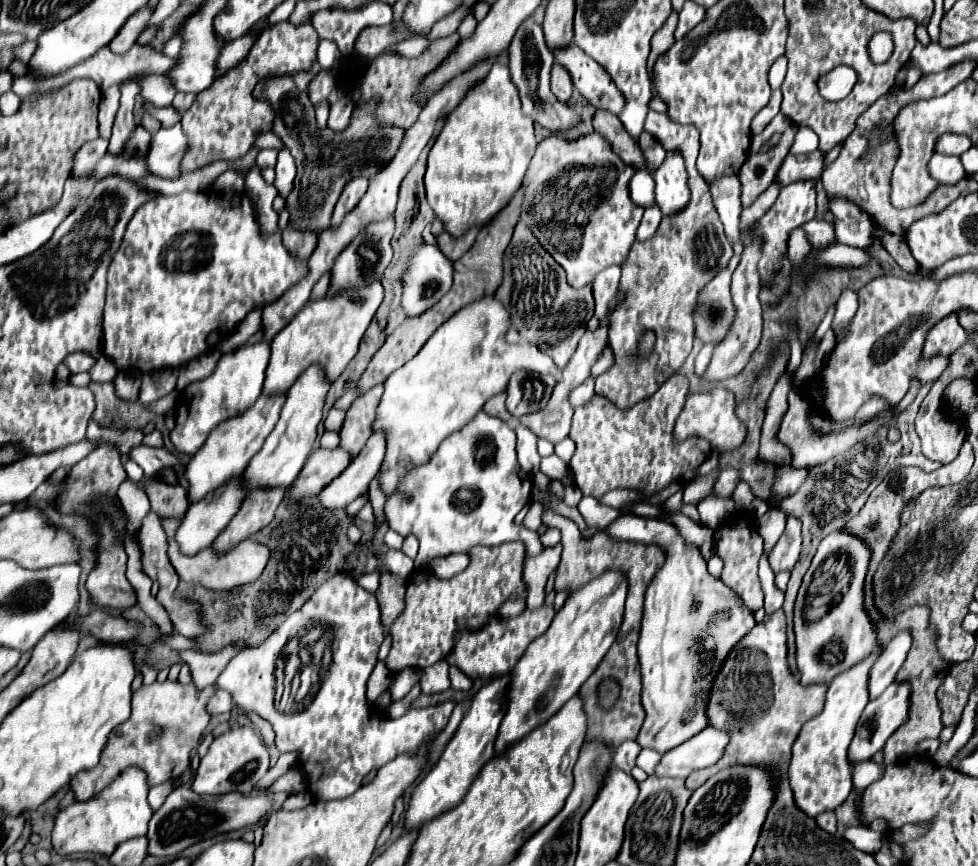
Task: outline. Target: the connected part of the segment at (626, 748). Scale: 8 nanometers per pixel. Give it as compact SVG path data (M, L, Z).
M625 741L623 745L619 745L613 753L613 765L623 769L623 771L631 771L631 767L635 765L635 757L639 755L641 747L635 741Z

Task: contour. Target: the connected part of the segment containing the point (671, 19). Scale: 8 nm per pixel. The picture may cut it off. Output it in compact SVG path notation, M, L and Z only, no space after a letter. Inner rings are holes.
M671 11L671 15L667 17L667 23L663 23L663 27L653 35L651 39L651 55L649 55L649 73L651 73L651 67L655 63L655 59L665 53L673 43L675 43L675 27L677 27L677 11Z

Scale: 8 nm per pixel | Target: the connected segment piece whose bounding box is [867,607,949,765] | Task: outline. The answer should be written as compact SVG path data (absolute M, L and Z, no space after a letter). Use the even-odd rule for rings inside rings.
M911 607L905 613L897 615L895 619L885 619L879 611L867 611L867 615L875 625L877 643L883 643L883 645L889 643L899 631L911 631L911 637L913 637L911 651L907 653L907 659L905 659L903 667L899 669L899 675L895 677L895 681L907 679L911 683L911 715L909 715L907 723L903 727L899 727L887 739L887 743L883 747L883 761L885 761L885 765L889 765L889 763L899 763L899 761L909 759L921 741L937 739L943 725L941 725L941 709L937 705L935 691L939 689L943 677L947 675L949 665L941 661L941 657L935 649L935 635L933 635L933 629L929 627L929 609L927 607Z

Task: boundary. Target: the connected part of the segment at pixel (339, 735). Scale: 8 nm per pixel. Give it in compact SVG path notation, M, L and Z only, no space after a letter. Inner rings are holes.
M339 573L333 579L325 581L313 595L311 599L305 603L305 607L299 609L299 617L303 621L311 621L311 623L325 623L331 627L333 631L333 657L331 657L331 665L327 675L321 681L321 687L317 691L317 695L311 699L311 703L307 703L305 707L299 709L297 701L287 701L285 705L279 703L277 699L277 677L275 677L275 669L277 669L277 661L283 649L283 641L281 637L287 635L287 625L285 625L285 633L283 627L279 627L281 631L273 631L267 637L267 643L261 643L259 647L253 649L245 649L243 653L239 653L233 661L229 661L229 665L223 669L223 673L217 679L219 689L225 689L231 693L233 703L243 709L243 711L253 711L257 715L261 715L263 719L267 719L273 729L275 729L275 741L277 741L277 749L281 753L291 753L297 751L301 755L301 769L307 775L309 781L309 789L315 795L317 801L329 801L329 799L345 799L349 797L361 783L363 777L371 771L371 769L379 769L385 763L393 761L397 755L401 753L417 753L421 747L425 747L435 735L439 735L451 717L451 711L455 707L455 701L443 701L439 705L431 705L425 709L409 709L403 717L399 719L389 719L387 715L383 717L381 713L377 713L375 709L371 709L369 701L367 701L367 681L373 673L373 667L377 663L377 653L379 653L379 641L385 639L383 633L383 623L381 623L381 611L379 611L379 603L375 599L373 593L361 589L355 579L351 575Z

